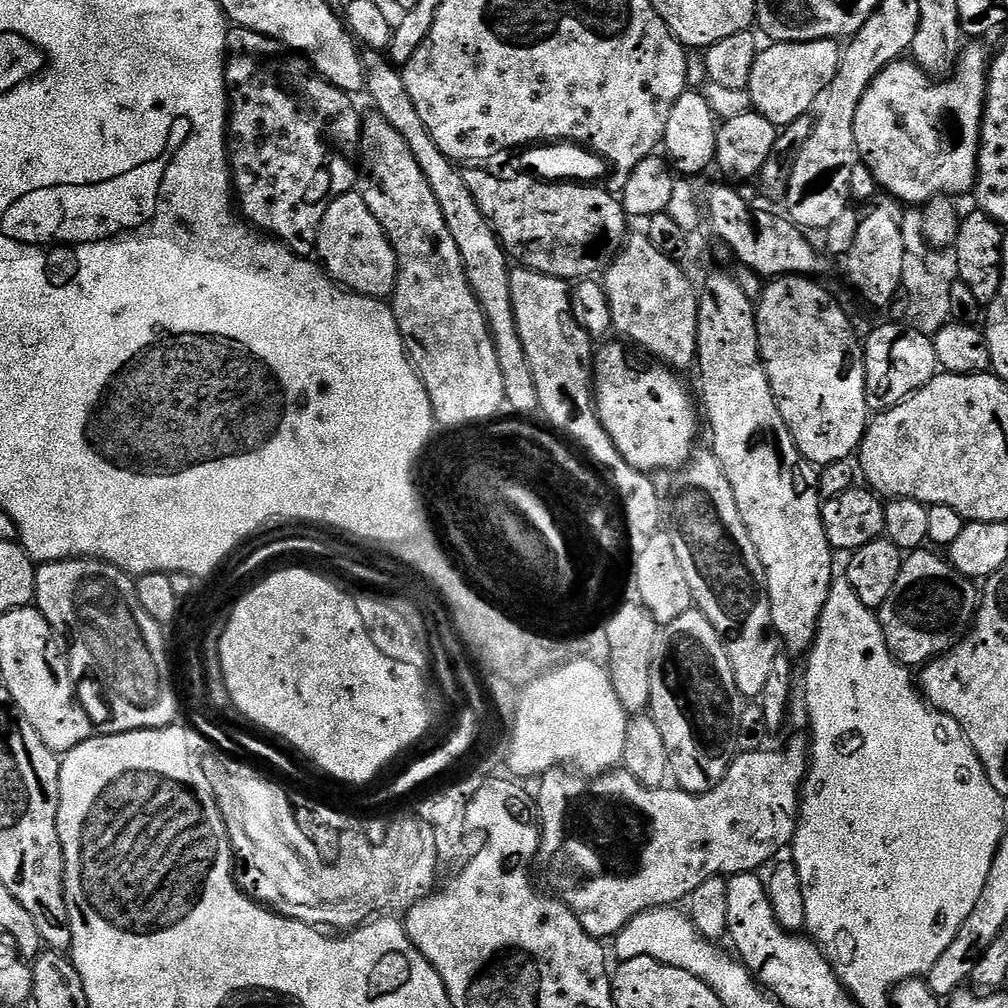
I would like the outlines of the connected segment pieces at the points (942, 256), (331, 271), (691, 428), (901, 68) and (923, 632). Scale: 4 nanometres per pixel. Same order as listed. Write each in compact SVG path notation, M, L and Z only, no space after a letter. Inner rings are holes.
M917 209L905 211L903 218L903 266L901 289L906 294L905 323L922 333L934 336L951 321L950 288L959 281L958 262L950 250L930 248L924 237L923 213Z
M359 191L347 192L334 202L330 202L318 230L315 255L324 271L347 291L357 292L360 296L369 296L371 300L387 301L396 288L396 255L392 243L388 241L388 236L382 230L378 218L370 214L370 206L366 206Z
M608 344L594 356L598 418L614 446L618 446L622 458L639 472L657 474L663 468L679 470L692 459L697 447L697 405L696 408L692 405L687 386L675 376L677 373L669 365L663 362L647 364L643 355L620 344Z
M972 42L963 49L960 60L956 63L956 71L950 78L936 79L923 72L915 62L908 58L901 58L886 65L881 73L874 78L871 86L862 95L858 104L857 114L854 115L854 138L857 142L857 154L859 159L868 167L868 172L881 184L883 191L893 200L900 201L904 206L923 206L935 200L937 196L957 198L963 192L971 193L976 186L976 159L980 157L980 127L984 125L984 99L988 97L988 70L990 67L990 52L983 48L983 43Z
M909 551L904 556L898 582L894 582L894 590L890 590L886 602L882 602L878 610L886 646L892 657L905 666L923 666L949 652L962 636L952 624L971 625L980 607L981 589L977 581L962 575L943 555L924 551Z

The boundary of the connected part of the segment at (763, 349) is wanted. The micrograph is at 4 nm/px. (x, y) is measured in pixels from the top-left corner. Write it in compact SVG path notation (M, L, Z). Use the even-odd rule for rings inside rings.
M778 276L771 282L763 285L758 297L756 309L756 329L758 330L758 342L760 343L760 359L764 362L764 369L768 375L768 381L772 387L772 393L776 399L778 410L782 414L782 422L790 430L798 450L814 466L833 464L839 460L847 460L857 455L860 443L864 437L864 431L868 429L870 409L866 398L866 370L864 369L864 349L861 337L856 337L852 324L848 321L846 313L840 309L840 304L820 284L815 284L815 279L806 276Z

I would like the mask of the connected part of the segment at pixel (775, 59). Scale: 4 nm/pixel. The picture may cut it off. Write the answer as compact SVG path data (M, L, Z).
M815 40L805 44L786 44L783 42L772 42L769 48L757 51L756 61L750 72L747 92L752 99L752 108L776 125L777 129L783 130L788 124L795 124L797 120L805 119L808 111L817 107L818 101L825 95L838 72L841 45L835 40Z

